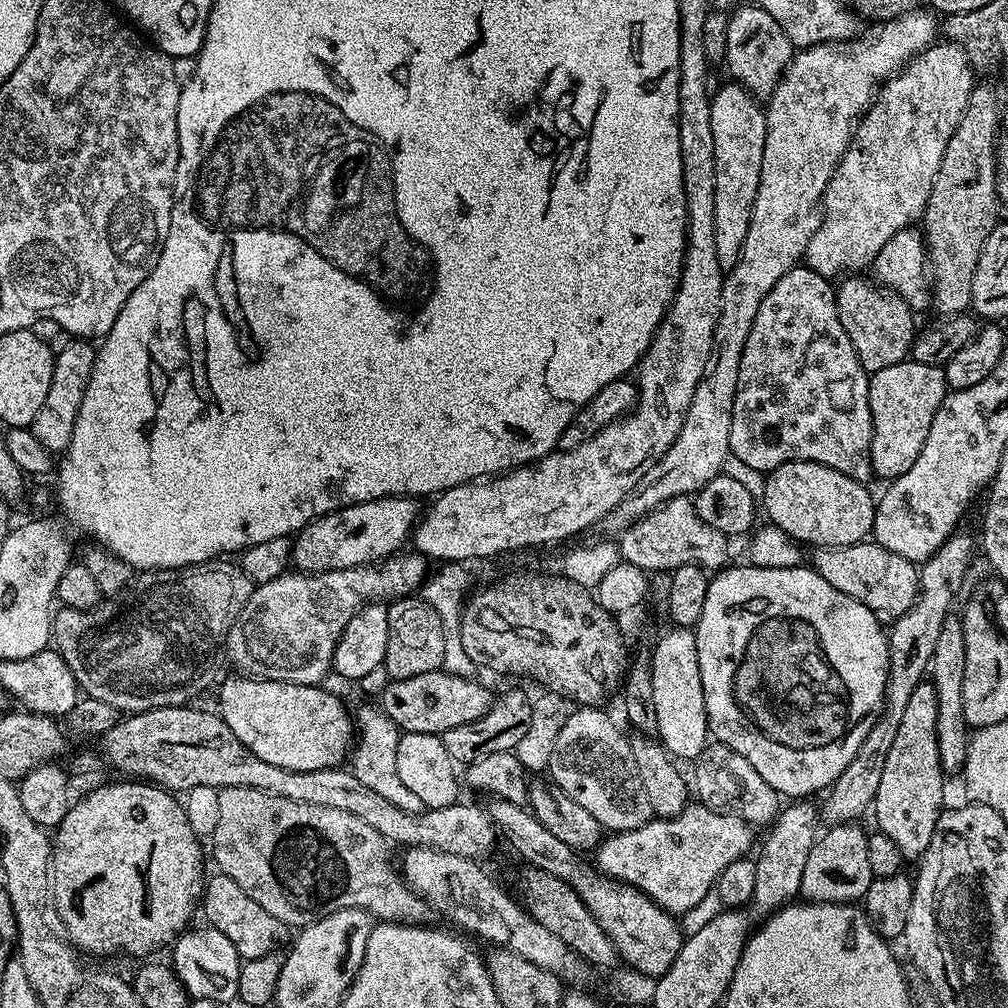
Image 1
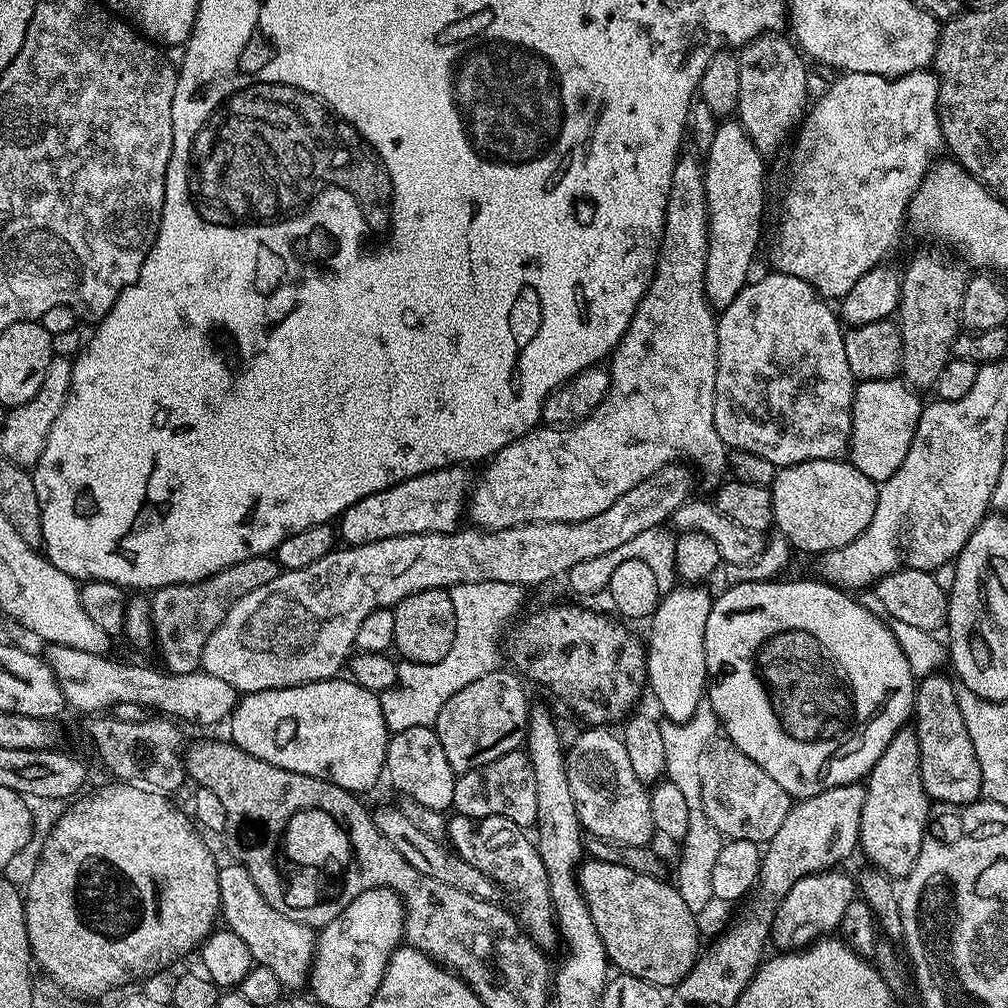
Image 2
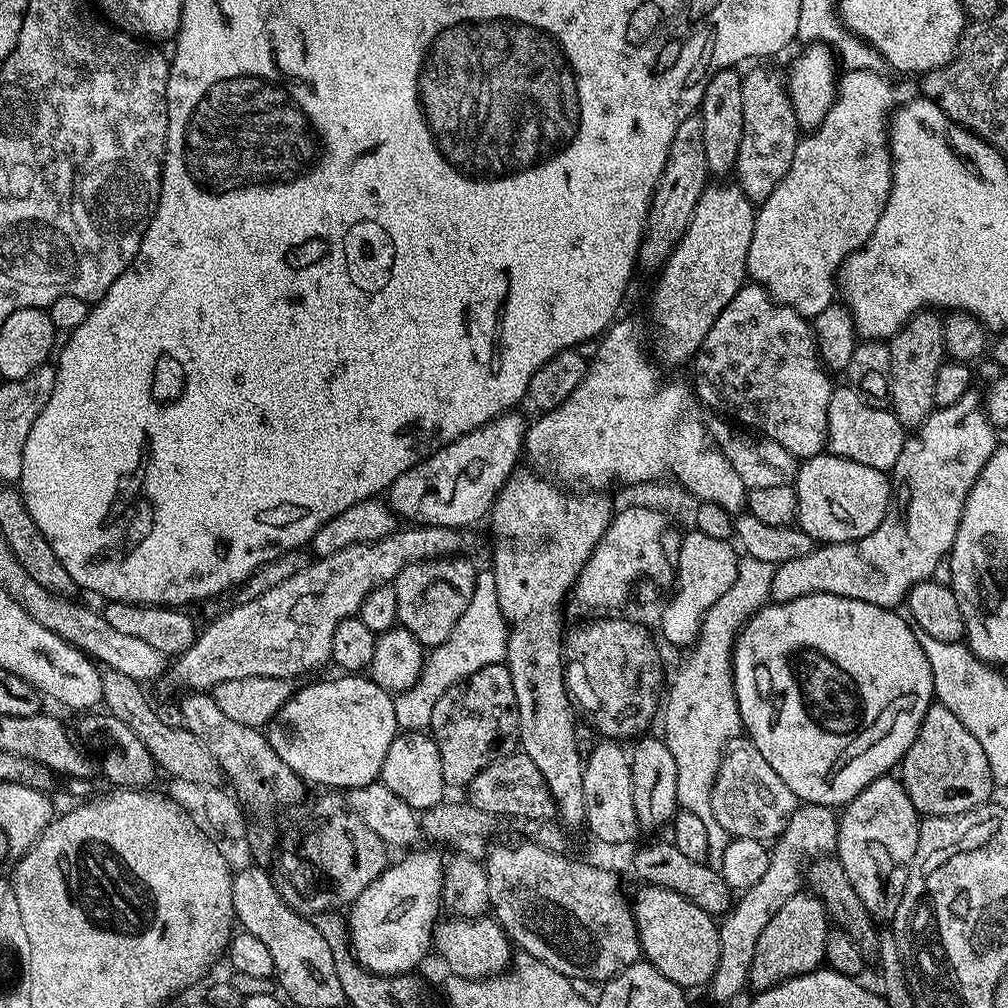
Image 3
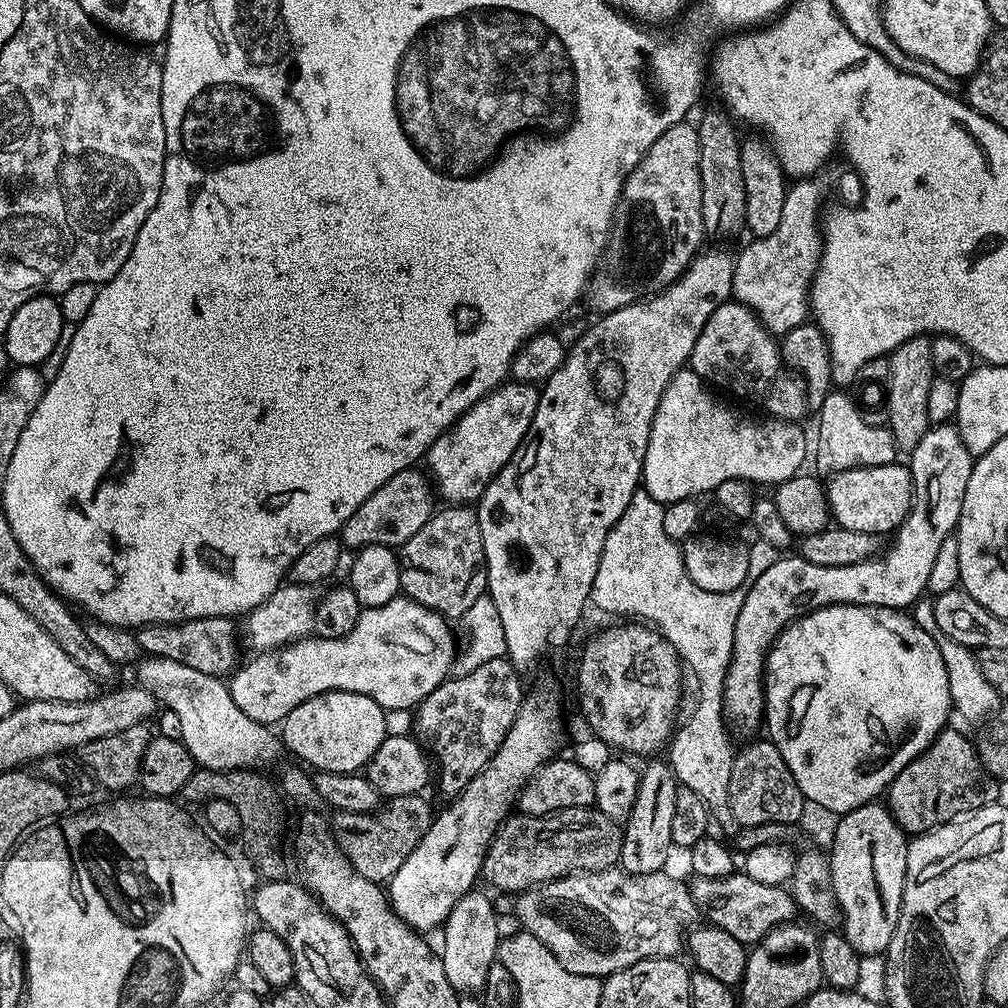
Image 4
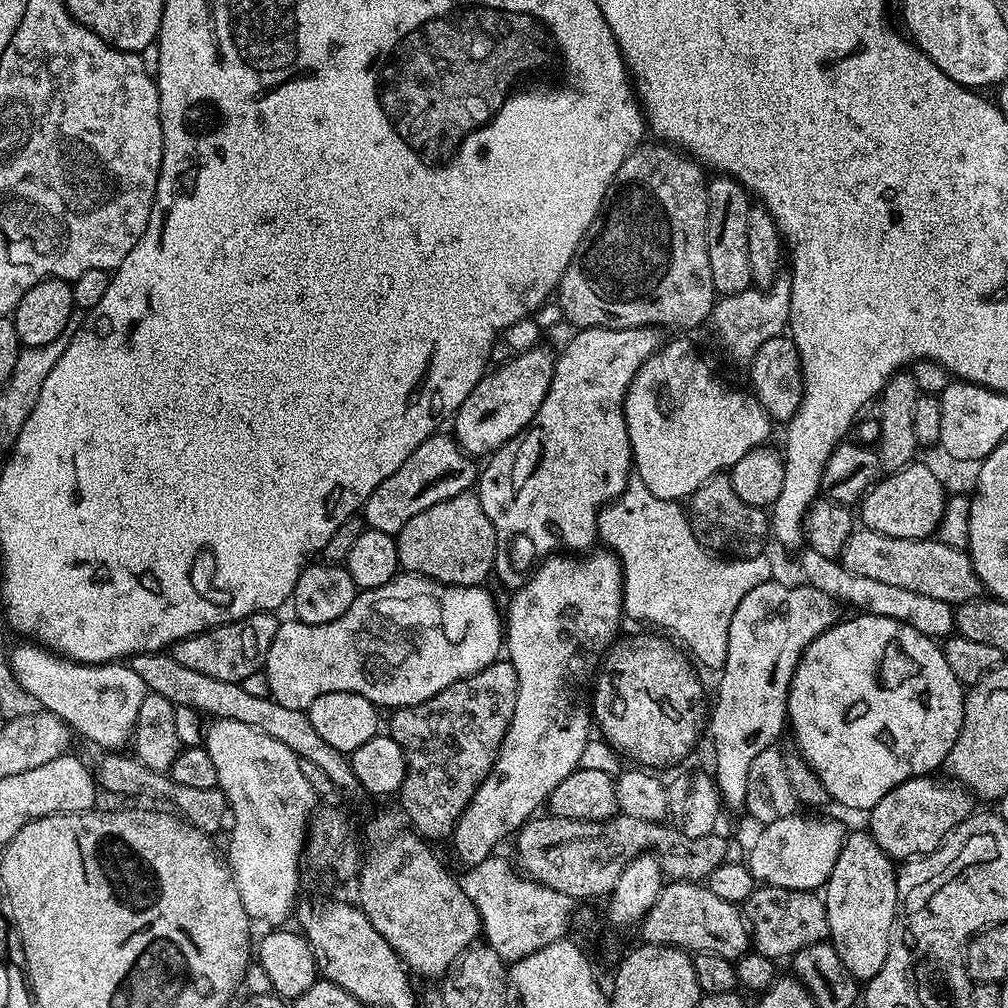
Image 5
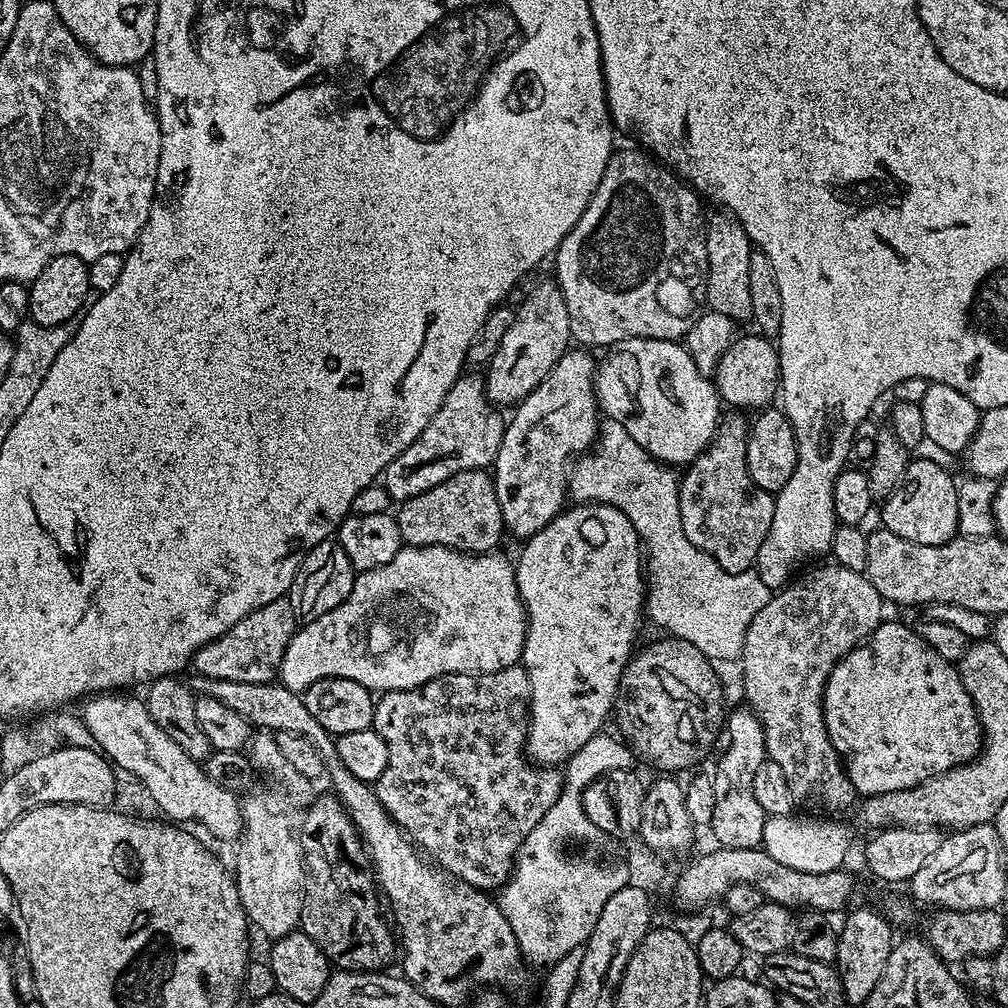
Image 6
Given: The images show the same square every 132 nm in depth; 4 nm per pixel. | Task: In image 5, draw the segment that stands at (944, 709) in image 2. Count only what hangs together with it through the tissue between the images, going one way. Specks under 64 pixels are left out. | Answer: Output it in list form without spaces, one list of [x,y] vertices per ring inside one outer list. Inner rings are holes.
[[[935,775],[916,776],[902,782],[882,798],[867,813],[867,831],[872,833],[874,842],[882,846],[886,855],[896,862],[907,862],[917,856],[933,852],[948,838],[948,833],[973,815],[974,797],[963,784],[951,779],[935,780]]]

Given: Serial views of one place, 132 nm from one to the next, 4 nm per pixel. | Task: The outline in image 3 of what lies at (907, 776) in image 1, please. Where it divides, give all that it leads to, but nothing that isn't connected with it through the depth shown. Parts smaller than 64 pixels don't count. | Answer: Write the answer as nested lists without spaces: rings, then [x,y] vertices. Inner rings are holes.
[[[879,776],[843,809],[835,851],[840,856],[839,867],[877,922],[895,917],[920,841],[921,813],[916,811],[903,779],[894,777]]]

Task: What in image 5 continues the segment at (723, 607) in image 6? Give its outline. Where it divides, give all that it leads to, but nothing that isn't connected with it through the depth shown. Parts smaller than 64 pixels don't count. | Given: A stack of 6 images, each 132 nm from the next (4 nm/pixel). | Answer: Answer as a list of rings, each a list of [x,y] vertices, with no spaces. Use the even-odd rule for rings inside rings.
[[[639,478],[629,479],[620,497],[601,510],[598,536],[616,553],[624,575],[623,615],[632,620],[649,620],[665,628],[660,629],[665,633],[673,632],[668,634],[697,661],[719,670],[726,662],[730,618],[734,618],[738,602],[754,586],[773,579],[772,560],[768,554],[747,558],[721,558],[713,554],[698,542],[687,511],[680,507],[677,501],[650,494]]]

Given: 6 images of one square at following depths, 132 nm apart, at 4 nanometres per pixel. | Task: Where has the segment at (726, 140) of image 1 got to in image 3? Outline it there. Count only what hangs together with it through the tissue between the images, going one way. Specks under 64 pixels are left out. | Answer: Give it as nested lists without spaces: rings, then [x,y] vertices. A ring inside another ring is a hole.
[[[736,182],[709,183],[698,198],[688,228],[676,241],[652,292],[652,316],[660,323],[660,340],[670,359],[689,359],[700,351],[704,335],[745,283],[757,211]]]

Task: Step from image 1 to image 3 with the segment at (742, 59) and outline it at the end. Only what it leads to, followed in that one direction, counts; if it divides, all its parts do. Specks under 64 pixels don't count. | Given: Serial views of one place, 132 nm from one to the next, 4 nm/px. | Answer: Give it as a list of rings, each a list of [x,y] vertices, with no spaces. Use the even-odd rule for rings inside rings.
[[[752,68],[743,73],[742,82],[742,142],[738,150],[734,170],[740,174],[738,183],[748,197],[754,202],[762,202],[774,194],[774,188],[782,178],[786,178],[786,170],[790,170],[790,162],[794,162],[794,150],[800,145],[802,129],[796,111],[792,105],[792,95],[788,93],[786,76],[776,68]]]

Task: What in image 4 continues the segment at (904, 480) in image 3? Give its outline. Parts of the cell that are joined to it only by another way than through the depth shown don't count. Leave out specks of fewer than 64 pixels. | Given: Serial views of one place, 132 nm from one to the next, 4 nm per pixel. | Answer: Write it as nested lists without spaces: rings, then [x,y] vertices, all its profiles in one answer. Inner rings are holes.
[[[947,423],[930,427],[917,448],[910,453],[910,459],[912,459],[912,464],[910,463],[912,508],[908,512],[908,517],[900,523],[891,537],[892,545],[889,546],[885,556],[877,554],[869,560],[854,562],[850,566],[818,566],[814,562],[806,562],[798,554],[784,554],[774,562],[774,566],[770,566],[770,570],[758,574],[758,578],[747,585],[748,593],[742,602],[742,610],[738,610],[738,622],[734,622],[734,650],[724,683],[724,722],[733,737],[755,737],[756,727],[759,724],[761,727],[765,723],[764,663],[768,657],[768,651],[776,641],[776,635],[796,617],[831,604],[861,604],[908,610],[920,595],[925,595],[930,570],[934,567],[938,550],[942,542],[955,533],[956,523],[960,521],[962,498],[966,494],[966,482],[970,482],[974,457],[966,450],[958,430],[951,423]]]

